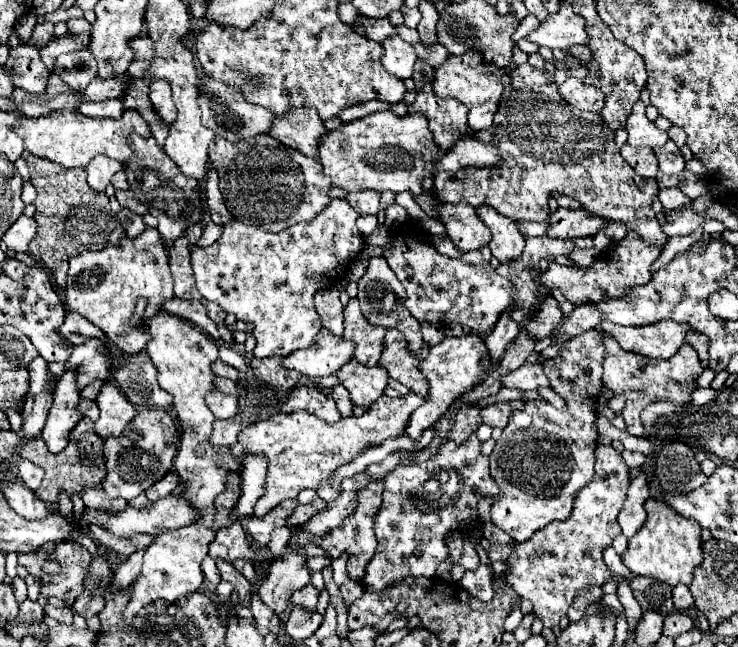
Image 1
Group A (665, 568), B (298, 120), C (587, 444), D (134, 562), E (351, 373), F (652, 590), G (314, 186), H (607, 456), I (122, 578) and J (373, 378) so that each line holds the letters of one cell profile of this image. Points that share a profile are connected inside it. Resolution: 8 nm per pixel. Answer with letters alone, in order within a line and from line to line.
A
B
C
D I
E J
F
G
H

